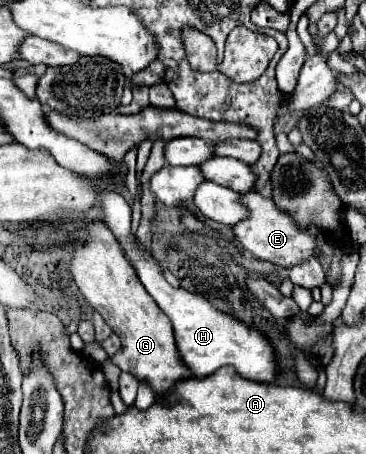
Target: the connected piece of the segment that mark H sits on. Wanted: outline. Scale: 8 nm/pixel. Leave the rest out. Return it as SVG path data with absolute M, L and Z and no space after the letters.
M103 187L99 191L99 205L103 211L105 225L111 229L111 233L121 243L127 259L131 261L131 265L139 277L139 281L143 283L147 293L155 299L159 309L171 319L179 357L181 357L183 365L191 371L191 375L193 377L207 377L207 375L215 373L219 367L231 365L245 379L261 381L261 383L273 381L277 369L275 369L273 347L267 341L267 337L255 329L249 329L239 319L225 315L225 313L219 313L205 297L193 295L181 287L179 289L171 287L163 275L159 261L153 257L151 251L145 249L145 245L139 243L137 235L131 231L131 205L127 203L127 199L119 191L115 191L111 187Z

